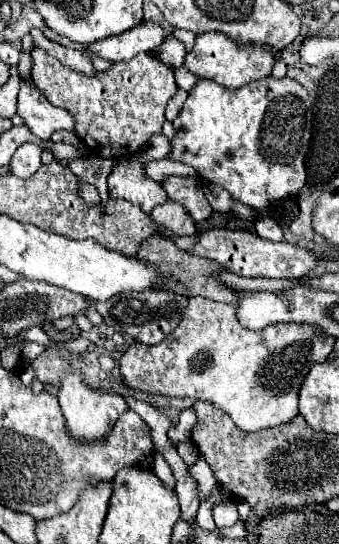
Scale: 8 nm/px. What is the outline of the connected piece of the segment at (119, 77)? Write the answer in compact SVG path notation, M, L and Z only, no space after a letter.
M34 48L32 50L32 80L40 88L40 92L48 98L52 106L64 108L74 118L74 130L82 144L96 156L102 158L126 158L140 152L144 142L156 132L162 132L164 124L164 110L166 102L176 94L178 86L174 82L174 72L170 66L162 64L152 54L136 54L136 60L114 64L108 72L98 72L94 78L88 78L84 74L76 74L74 70L68 70L68 66L60 64L56 58L48 56L44 50Z

